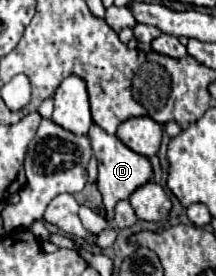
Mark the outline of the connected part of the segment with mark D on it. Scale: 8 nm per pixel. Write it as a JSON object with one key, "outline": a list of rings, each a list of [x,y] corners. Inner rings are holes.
{"outline":[[[93,125],[89,129],[89,139],[91,139],[91,147],[93,147],[93,155],[99,163],[99,181],[97,181],[97,189],[101,191],[101,197],[103,197],[103,205],[105,205],[105,219],[111,221],[113,219],[113,209],[115,209],[115,203],[121,201],[121,199],[127,199],[137,187],[145,185],[151,175],[153,175],[153,169],[151,169],[151,163],[147,157],[131,151],[129,147],[125,147],[115,135],[109,135],[105,131],[101,131],[101,127]]]}

